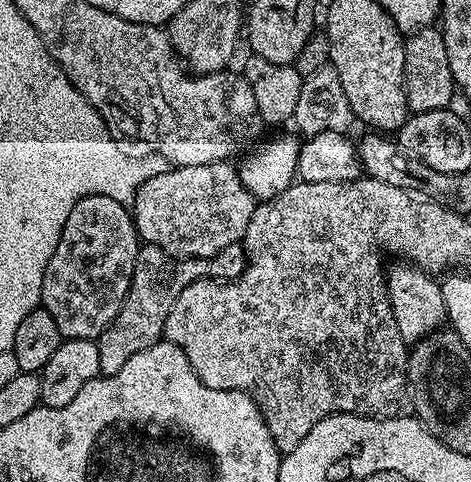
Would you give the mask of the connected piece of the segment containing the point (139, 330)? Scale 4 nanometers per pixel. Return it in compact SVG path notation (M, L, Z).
M242 242L225 245L221 253L212 259L174 259L159 247L140 246L137 261L133 265L133 277L129 285L129 293L110 325L98 337L101 353L100 372L104 375L117 373L129 357L141 353L141 349L149 349L153 344L163 339L165 317L169 317L169 309L173 309L173 301L181 297L181 289L194 279L239 279L247 268L247 252Z

